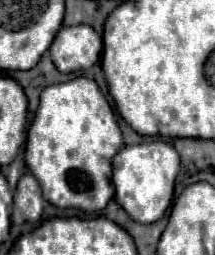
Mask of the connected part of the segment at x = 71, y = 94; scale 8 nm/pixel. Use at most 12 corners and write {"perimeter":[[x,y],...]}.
{"perimeter":[[94,79],[40,93],[24,161],[58,209],[114,197],[122,133]]}

